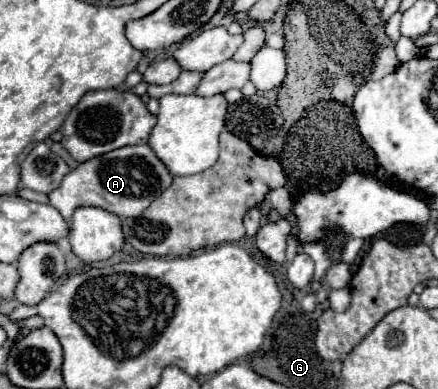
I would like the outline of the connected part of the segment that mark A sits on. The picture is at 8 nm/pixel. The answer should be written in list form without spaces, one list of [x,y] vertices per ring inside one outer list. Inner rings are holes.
[[[147,143],[129,145],[79,163],[65,175],[61,187],[49,193],[49,203],[63,215],[65,221],[71,219],[77,207],[85,205],[105,209],[119,217],[137,217],[151,203],[151,199],[159,197],[171,185],[171,181],[173,177],[167,167],[157,159]]]

